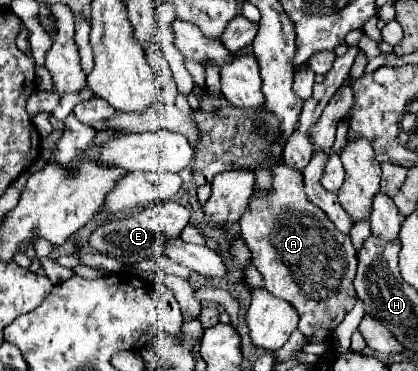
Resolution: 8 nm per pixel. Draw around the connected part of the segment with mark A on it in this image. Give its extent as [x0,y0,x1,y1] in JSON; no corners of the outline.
[241,164,357,338]

